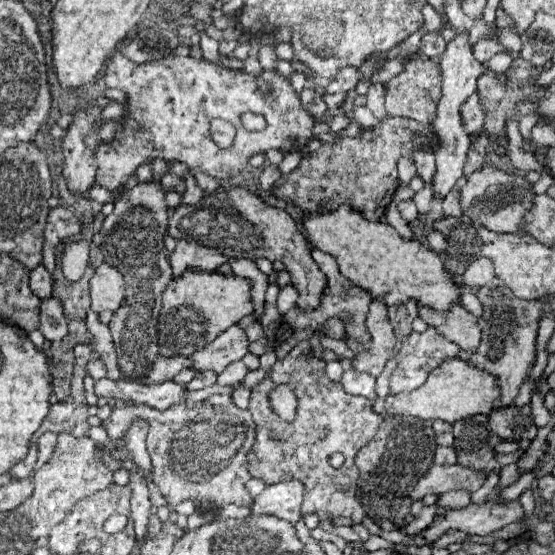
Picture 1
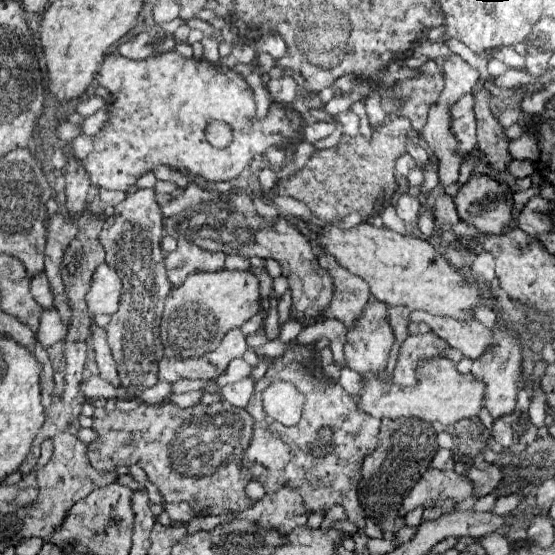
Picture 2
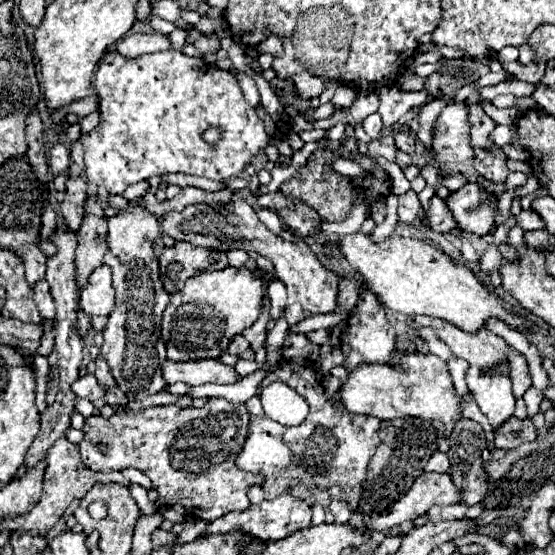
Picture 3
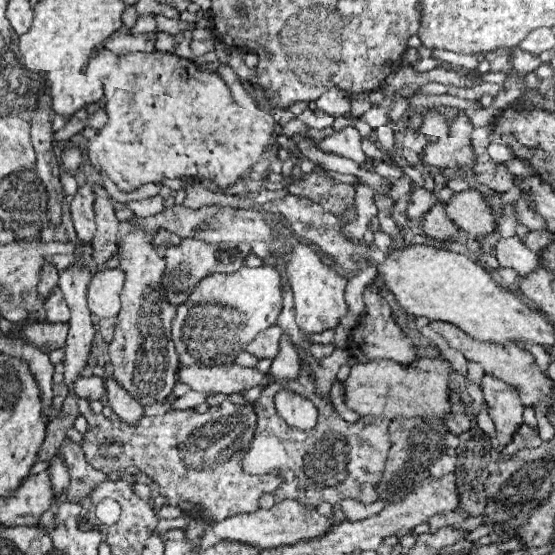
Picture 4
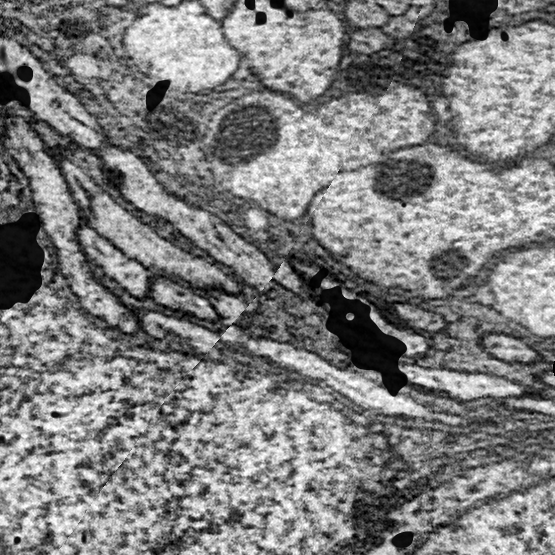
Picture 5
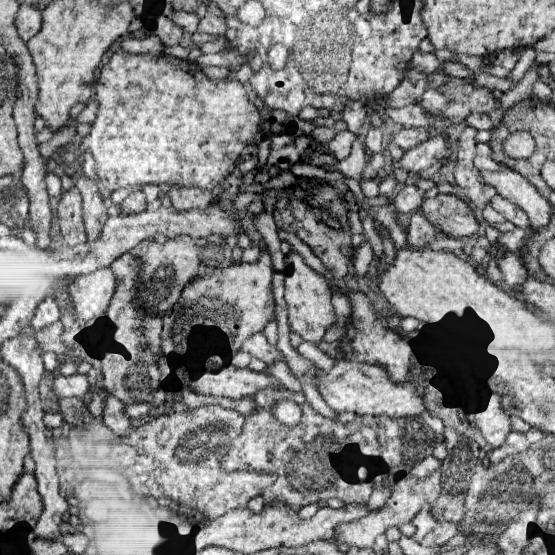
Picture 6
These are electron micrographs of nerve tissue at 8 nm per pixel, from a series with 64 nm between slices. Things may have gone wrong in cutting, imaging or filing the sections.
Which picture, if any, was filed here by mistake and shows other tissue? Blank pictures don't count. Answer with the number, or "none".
5

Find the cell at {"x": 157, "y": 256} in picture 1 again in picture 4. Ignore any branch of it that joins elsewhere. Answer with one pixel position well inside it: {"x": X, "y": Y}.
{"x": 145, "y": 363}

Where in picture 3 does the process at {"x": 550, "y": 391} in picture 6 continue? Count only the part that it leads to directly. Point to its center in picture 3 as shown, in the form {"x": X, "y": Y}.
{"x": 485, "y": 350}

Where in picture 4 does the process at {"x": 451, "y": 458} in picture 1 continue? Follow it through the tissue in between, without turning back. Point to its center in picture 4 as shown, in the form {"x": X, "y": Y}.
{"x": 446, "y": 465}

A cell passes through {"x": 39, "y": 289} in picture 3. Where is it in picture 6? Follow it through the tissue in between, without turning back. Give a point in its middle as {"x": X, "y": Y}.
{"x": 46, "y": 315}

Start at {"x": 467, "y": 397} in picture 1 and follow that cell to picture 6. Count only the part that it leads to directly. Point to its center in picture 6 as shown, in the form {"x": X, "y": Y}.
{"x": 351, "y": 387}

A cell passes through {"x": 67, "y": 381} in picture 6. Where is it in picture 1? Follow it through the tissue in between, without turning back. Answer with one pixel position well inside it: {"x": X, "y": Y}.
{"x": 162, "y": 396}

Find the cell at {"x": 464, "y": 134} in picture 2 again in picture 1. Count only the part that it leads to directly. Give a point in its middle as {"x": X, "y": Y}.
{"x": 472, "y": 111}

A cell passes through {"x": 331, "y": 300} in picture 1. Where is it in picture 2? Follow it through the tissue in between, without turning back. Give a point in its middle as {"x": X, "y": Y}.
{"x": 351, "y": 292}

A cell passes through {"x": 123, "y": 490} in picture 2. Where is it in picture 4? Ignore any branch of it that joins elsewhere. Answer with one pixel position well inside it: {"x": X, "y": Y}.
{"x": 137, "y": 522}

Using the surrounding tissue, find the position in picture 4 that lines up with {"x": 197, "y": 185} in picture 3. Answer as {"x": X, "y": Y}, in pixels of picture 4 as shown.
{"x": 208, "y": 186}

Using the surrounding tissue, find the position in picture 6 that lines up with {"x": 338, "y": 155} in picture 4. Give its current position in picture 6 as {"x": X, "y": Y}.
{"x": 327, "y": 154}

